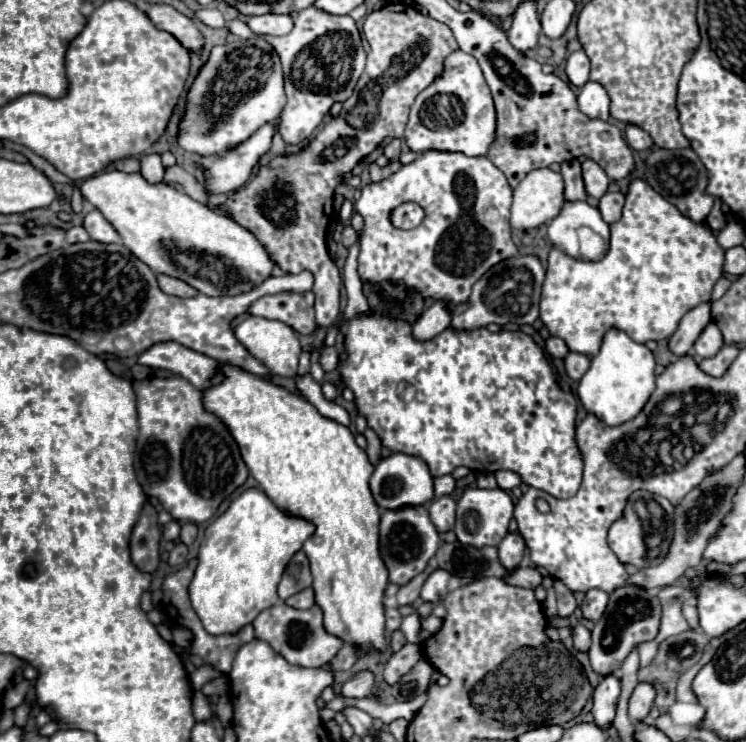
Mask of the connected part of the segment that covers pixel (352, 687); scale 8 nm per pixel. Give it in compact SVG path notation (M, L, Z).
M360 671L352 675L344 685L342 685L342 695L344 697L370 697L374 691L374 673L372 671Z

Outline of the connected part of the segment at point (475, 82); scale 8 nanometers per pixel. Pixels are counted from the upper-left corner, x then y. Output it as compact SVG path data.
M456 49L446 57L442 75L436 77L414 101L410 119L406 125L406 143L414 153L438 149L438 151L462 151L468 157L488 153L488 145L494 141L496 111L490 89L482 75L476 57Z

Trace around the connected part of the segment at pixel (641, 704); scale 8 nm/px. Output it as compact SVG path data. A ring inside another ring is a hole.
M640 683L632 697L630 697L630 707L628 707L628 713L630 713L630 719L634 723L644 723L644 719L648 717L650 709L652 709L652 703L654 703L654 697L656 697L656 691L652 685L648 683Z

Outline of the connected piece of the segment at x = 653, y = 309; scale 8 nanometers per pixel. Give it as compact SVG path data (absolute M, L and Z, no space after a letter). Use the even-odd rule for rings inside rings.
M634 179L630 183L622 219L610 227L610 233L610 249L600 261L576 261L564 251L552 249L540 297L540 319L548 331L554 337L564 339L570 351L584 353L588 357L598 355L602 337L612 327L624 331L636 343L668 339L684 313L704 301L710 301L712 287L722 275L724 265L724 249L718 245L710 227L696 225L684 217L642 179Z

